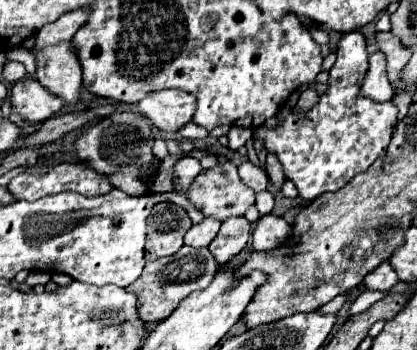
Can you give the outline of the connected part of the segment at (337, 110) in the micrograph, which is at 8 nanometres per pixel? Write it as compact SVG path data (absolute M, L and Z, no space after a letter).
M360 32L344 34L336 54L338 60L328 74L328 90L320 94L320 100L308 112L302 114L298 110L290 110L290 114L284 120L280 120L276 128L260 126L254 130L254 138L262 140L264 148L276 154L276 158L282 164L284 176L296 184L300 198L308 202L316 200L326 192L338 192L356 174L366 172L378 158L384 158L394 126L398 124L398 108L394 106L394 102L374 102L368 96L362 96L360 92L360 86L368 72L368 50L364 36Z

